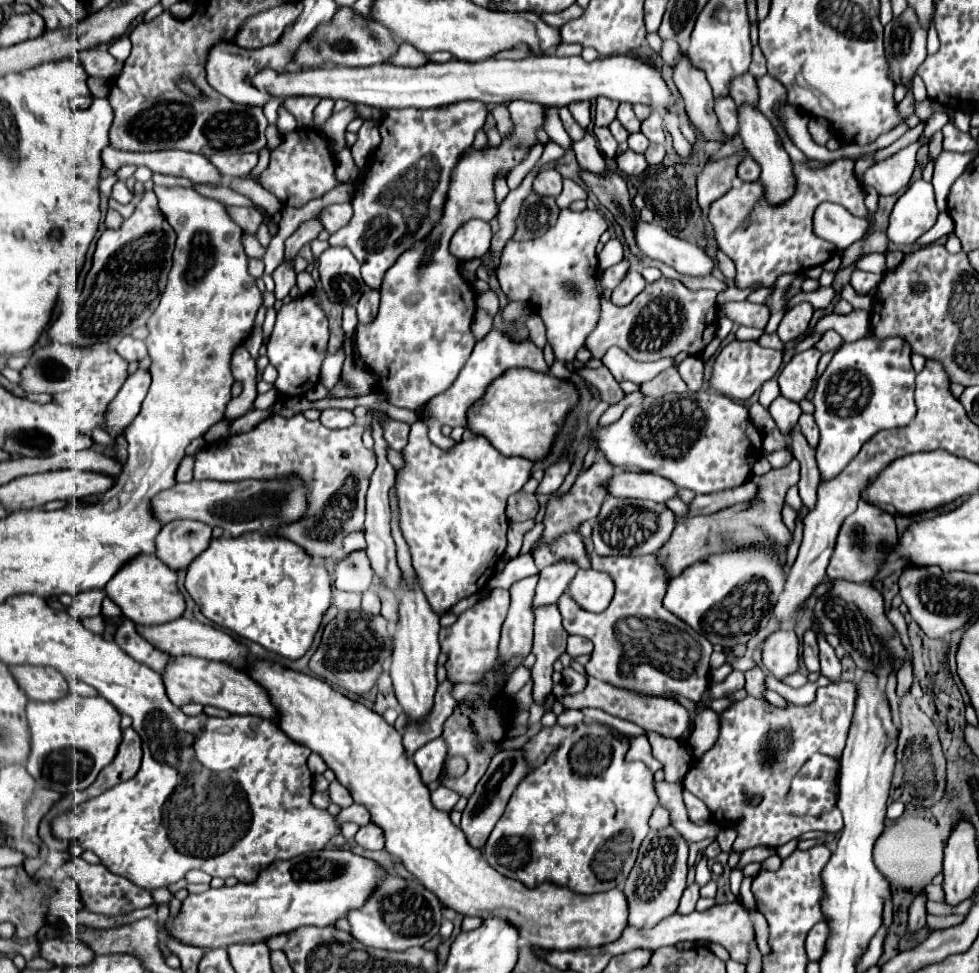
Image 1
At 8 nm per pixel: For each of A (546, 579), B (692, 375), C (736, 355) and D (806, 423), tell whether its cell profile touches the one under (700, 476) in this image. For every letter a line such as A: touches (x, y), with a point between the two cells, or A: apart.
A: apart
B: touches (695, 391)
C: touches (722, 395)
D: apart

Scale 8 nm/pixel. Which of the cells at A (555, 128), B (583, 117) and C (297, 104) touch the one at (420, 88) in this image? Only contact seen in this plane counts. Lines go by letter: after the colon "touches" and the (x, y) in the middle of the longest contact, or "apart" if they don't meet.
A: touches (551, 107)
B: touches (578, 101)
C: touches (303, 95)

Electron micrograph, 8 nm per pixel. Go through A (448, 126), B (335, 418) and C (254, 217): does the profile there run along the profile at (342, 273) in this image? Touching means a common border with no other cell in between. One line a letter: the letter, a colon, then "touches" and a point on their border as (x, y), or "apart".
A: touches (355, 258)
B: apart
C: apart

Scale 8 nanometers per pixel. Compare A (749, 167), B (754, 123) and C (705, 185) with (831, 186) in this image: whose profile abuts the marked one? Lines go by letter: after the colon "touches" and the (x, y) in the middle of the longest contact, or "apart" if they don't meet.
A: touches (747, 181)
B: touches (786, 153)
C: touches (727, 191)

